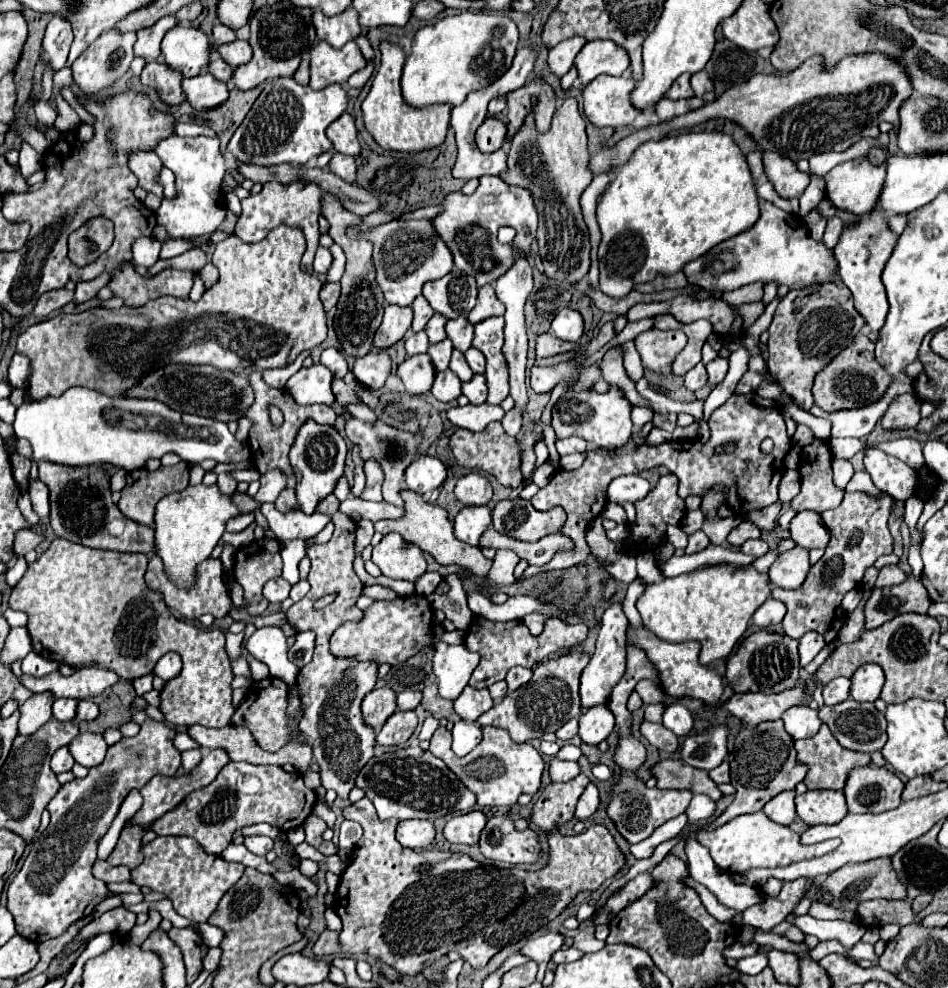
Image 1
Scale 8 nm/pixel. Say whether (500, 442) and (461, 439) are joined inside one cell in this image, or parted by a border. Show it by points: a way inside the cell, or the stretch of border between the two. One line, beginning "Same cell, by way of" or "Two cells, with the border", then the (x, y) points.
Same cell, by way of (467, 441)

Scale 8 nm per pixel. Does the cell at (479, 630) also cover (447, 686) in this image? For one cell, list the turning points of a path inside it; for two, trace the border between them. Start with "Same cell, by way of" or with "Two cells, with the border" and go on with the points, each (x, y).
Two cells, with the border (463, 644), (466, 645), (467, 649), (470, 649), (472, 652), (478, 653), (480, 655), (479, 664), (474, 668), (468, 685)

